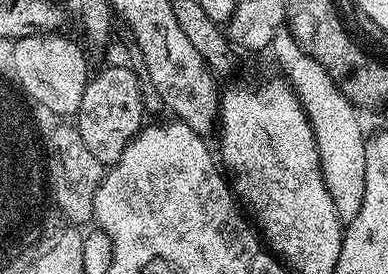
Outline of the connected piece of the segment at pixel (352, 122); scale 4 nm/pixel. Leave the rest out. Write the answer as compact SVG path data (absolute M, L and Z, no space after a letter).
M282 29L272 38L270 54L284 70L281 71L283 78L295 91L312 123L322 177L334 201L334 209L338 209L338 217L341 221L358 217L358 209L362 209L362 197L366 197L366 130L356 116L357 108L344 96L332 75L310 53L304 51L287 30Z

